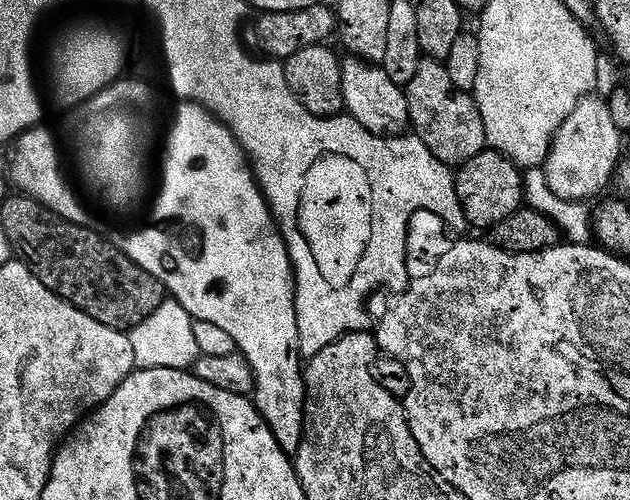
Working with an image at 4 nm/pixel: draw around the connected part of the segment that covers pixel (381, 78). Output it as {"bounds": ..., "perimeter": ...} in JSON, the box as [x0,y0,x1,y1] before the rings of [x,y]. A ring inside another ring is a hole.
{"bounds":[341,54,411,138],"perimeter":[[[352,54],[346,57],[341,60],[341,93],[345,99],[345,112],[376,136],[392,138],[408,133],[411,113],[406,89],[391,82],[381,66],[369,64]]]}

